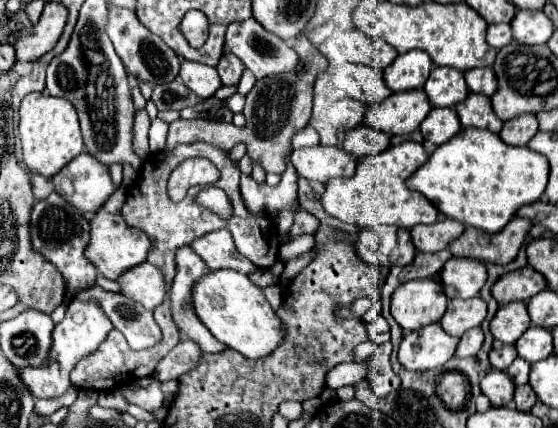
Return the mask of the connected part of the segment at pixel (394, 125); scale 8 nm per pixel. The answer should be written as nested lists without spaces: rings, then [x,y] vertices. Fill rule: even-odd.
[[[424,90],[394,92],[378,106],[369,106],[364,123],[386,134],[410,134],[428,116],[432,104]]]

